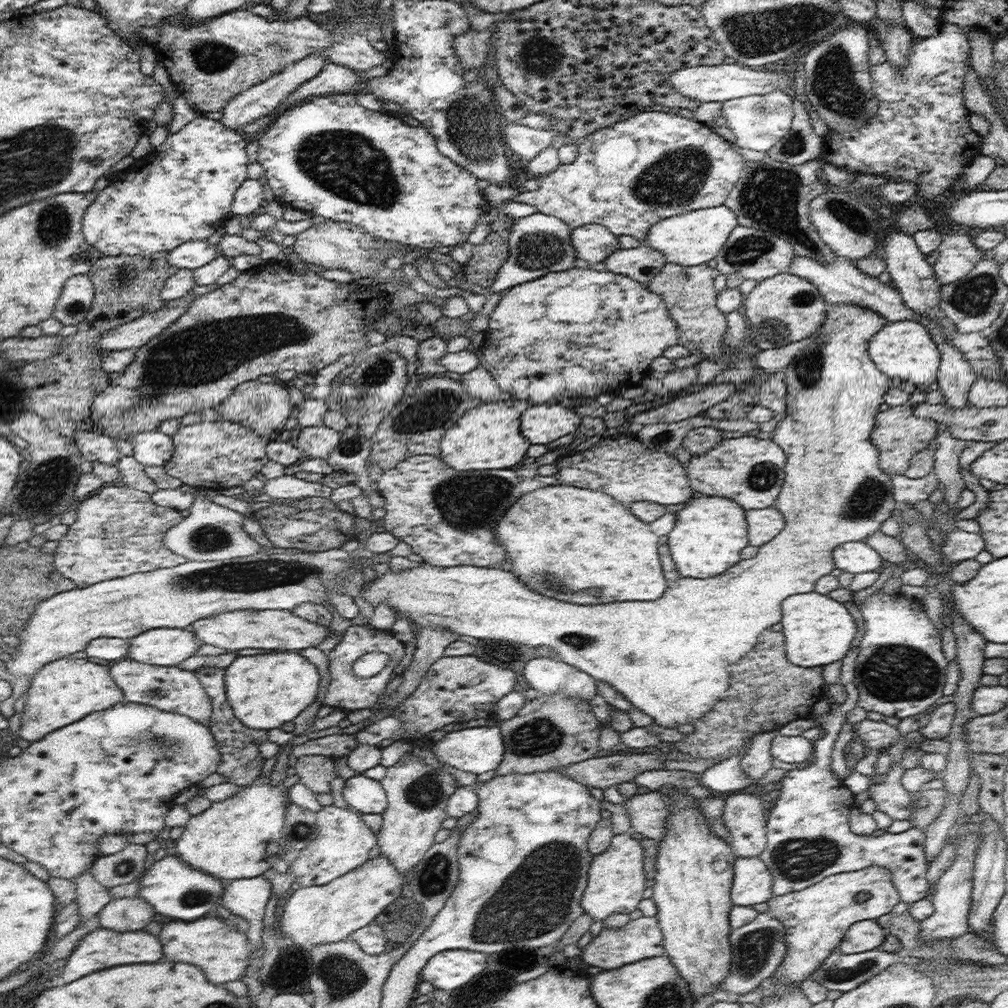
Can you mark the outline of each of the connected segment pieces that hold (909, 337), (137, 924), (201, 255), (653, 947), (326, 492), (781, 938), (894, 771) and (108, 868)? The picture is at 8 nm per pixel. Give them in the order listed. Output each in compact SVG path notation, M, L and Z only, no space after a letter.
M899 320L888 322L870 339L869 355L875 365L890 378L904 378L912 384L937 383L938 369L941 363L941 354L935 344L931 332L923 322L916 320Z
M127 897L112 899L98 913L97 926L124 933L141 930L158 918L154 907L142 897Z
M192 240L169 251L167 257L170 266L194 270L212 262L217 254L219 254L217 245L210 245L206 240Z
M641 917L630 920L620 929L604 929L598 936L582 949L580 958L588 966L598 966L603 970L617 969L618 967L638 962L645 958L664 955L663 935L660 931L659 920L656 917Z
M284 474L278 478L268 479L261 489L262 492L278 501L292 501L294 498L302 499L308 496L331 496L332 489L323 482L309 482L304 479L294 477L294 475Z
M759 913L749 924L737 930L731 930L730 947L732 950L730 970L719 988L738 995L748 994L750 991L757 990L763 980L773 976L777 966L784 960L788 952L784 925L776 917L770 917L767 913Z
M898 762L890 764L883 773L884 782L874 783L867 788L868 796L882 812L893 820L909 820L911 795L902 784L904 766Z
M128 843L124 850L116 854L98 856L90 872L109 890L142 877L148 858L145 844Z

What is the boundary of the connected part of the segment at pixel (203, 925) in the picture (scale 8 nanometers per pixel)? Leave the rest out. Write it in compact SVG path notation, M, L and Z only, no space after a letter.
M213 914L205 915L194 922L168 922L162 926L160 942L164 948L164 956L172 962L188 962L204 970L208 982L216 985L224 985L225 982L238 980L245 973L247 964L254 950L248 941L246 933L238 932L232 928L224 919Z

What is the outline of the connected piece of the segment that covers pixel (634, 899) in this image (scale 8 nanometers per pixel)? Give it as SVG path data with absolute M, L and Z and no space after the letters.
M631 832L616 834L611 845L591 863L587 888L582 898L582 909L592 920L604 920L614 914L632 913L643 900L647 879L644 873L644 849L640 841L630 837Z

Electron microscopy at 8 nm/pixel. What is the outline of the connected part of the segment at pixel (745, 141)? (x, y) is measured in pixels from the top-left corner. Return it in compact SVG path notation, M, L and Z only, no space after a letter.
M774 89L761 95L727 100L721 104L721 116L726 119L726 126L734 133L738 146L766 152L790 130L794 116L793 97L783 90Z

